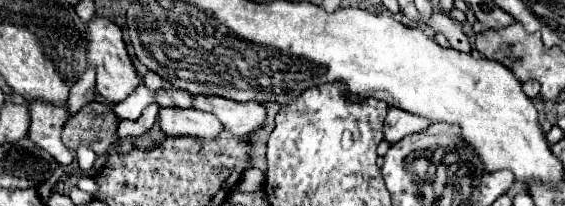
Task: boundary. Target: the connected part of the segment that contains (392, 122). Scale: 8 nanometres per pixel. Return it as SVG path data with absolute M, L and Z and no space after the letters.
M389 107L389 113L387 113L385 123L383 123L385 141L387 143L397 143L407 135L413 135L413 133L419 133L419 131L427 129L429 125L431 125L431 121L425 121L423 117L415 117L415 115L403 113L403 109Z

